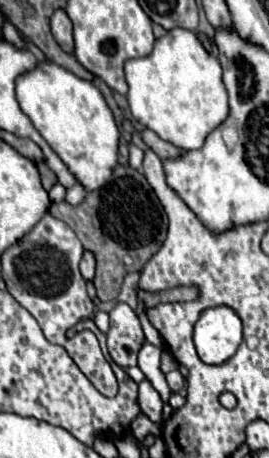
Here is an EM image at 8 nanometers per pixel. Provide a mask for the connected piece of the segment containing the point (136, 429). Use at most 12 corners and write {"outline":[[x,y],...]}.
{"outline":[[139,414],[131,422],[137,440],[159,436],[161,424]]}

